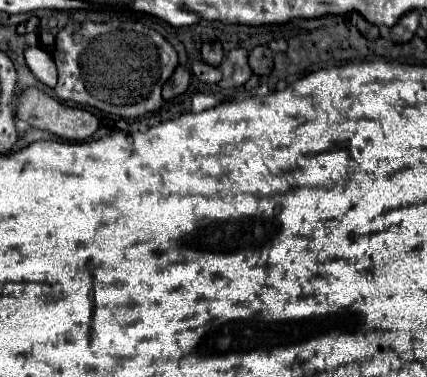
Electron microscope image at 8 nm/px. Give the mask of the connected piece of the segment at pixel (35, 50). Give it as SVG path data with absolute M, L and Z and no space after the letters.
M27 47L25 49L25 61L33 75L43 81L47 87L55 87L57 83L57 67L51 59L51 55L41 47Z

